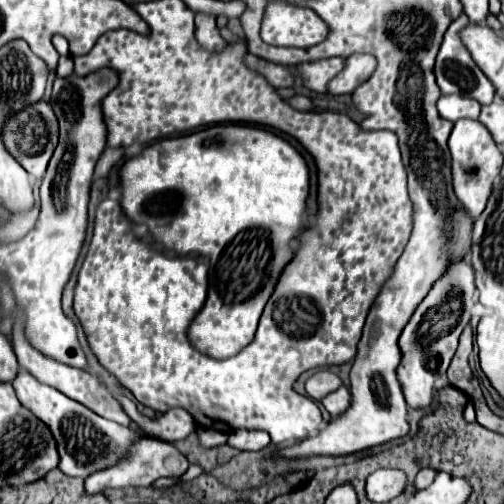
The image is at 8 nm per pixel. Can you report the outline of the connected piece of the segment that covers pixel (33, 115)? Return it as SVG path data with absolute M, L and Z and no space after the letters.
M39 100L37 104L29 104L21 112L15 112L13 116L9 116L9 120L5 120L5 124L3 124L1 138L3 138L7 152L33 178L37 178L37 180L43 178L47 164L49 164L49 160L57 148L57 142L59 142L59 124L57 124L57 116L55 116L51 104L47 100Z

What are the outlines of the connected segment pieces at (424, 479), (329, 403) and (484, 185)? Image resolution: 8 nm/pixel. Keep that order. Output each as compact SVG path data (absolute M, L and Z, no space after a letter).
M423 468L423 470L419 470L419 474L417 474L417 478L415 478L415 490L427 488L427 486L435 480L435 476L437 476L437 470L433 470L433 468Z
M341 386L337 392L331 392L329 396L325 396L325 398L321 400L321 404L327 408L327 412L329 412L331 416L343 414L343 412L349 408L349 404L351 404L351 392L349 392L345 386Z
M457 120L453 132L449 136L449 150L451 150L451 168L453 168L453 190L455 196L461 200L463 208L467 210L469 218L477 218L491 196L493 180L499 176L503 166L503 156L489 136L489 130L479 120Z

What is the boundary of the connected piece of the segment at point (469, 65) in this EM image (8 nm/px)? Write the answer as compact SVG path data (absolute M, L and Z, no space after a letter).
M457 18L447 34L445 34L445 40L441 44L441 50L437 54L437 64L435 64L435 76L437 76L437 84L441 88L441 94L461 94L461 96L469 96L473 100L479 100L479 104L491 104L493 102L493 96L495 96L495 90L493 90L493 84L491 80L481 72L481 68L473 62L473 58L469 56L469 52L465 50L465 46L461 44L459 40L459 30L465 28L469 20L467 18Z

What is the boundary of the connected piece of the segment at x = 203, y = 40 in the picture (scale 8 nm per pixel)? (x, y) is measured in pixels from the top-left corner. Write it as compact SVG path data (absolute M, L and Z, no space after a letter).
M205 14L195 16L195 38L201 48L215 52L215 54L219 54L227 48L227 42L221 38L213 16L205 16Z

